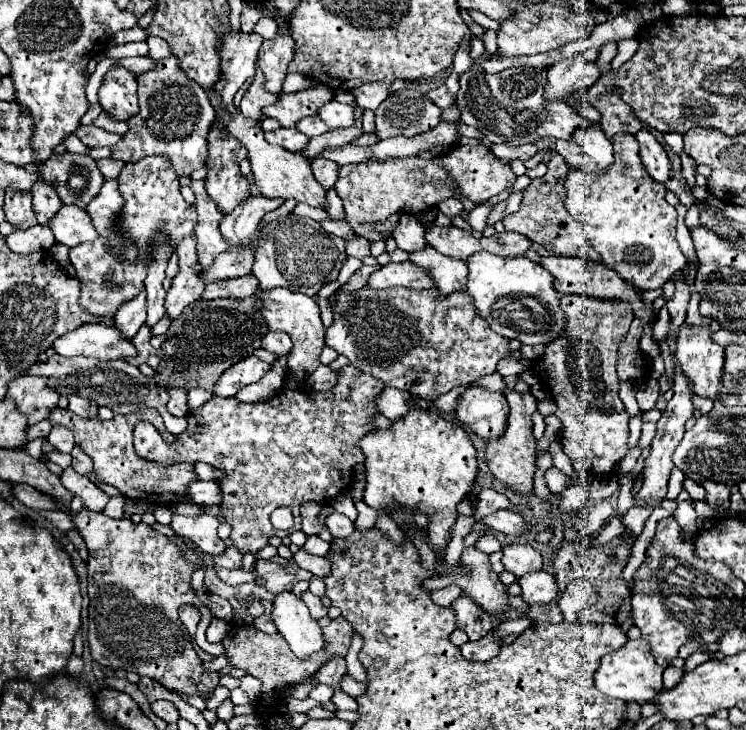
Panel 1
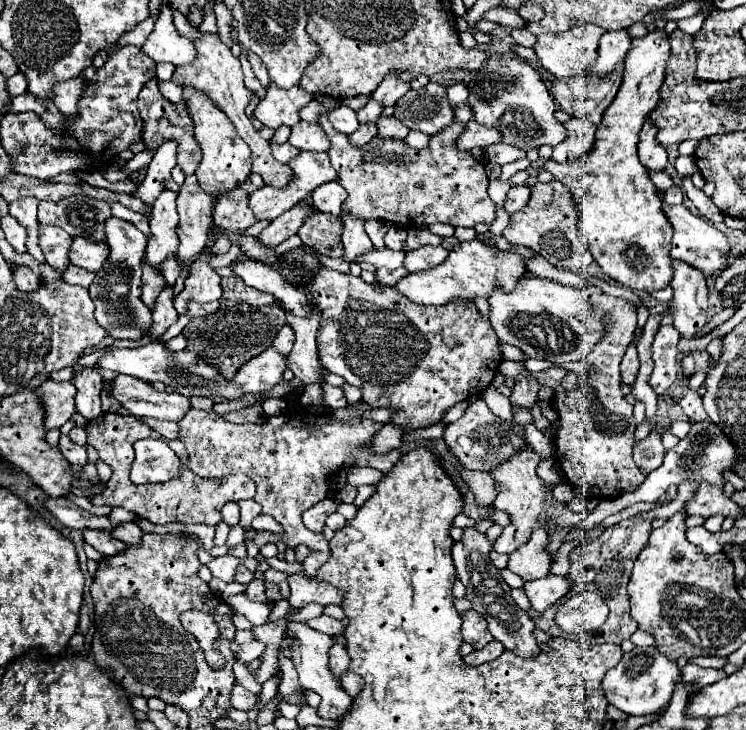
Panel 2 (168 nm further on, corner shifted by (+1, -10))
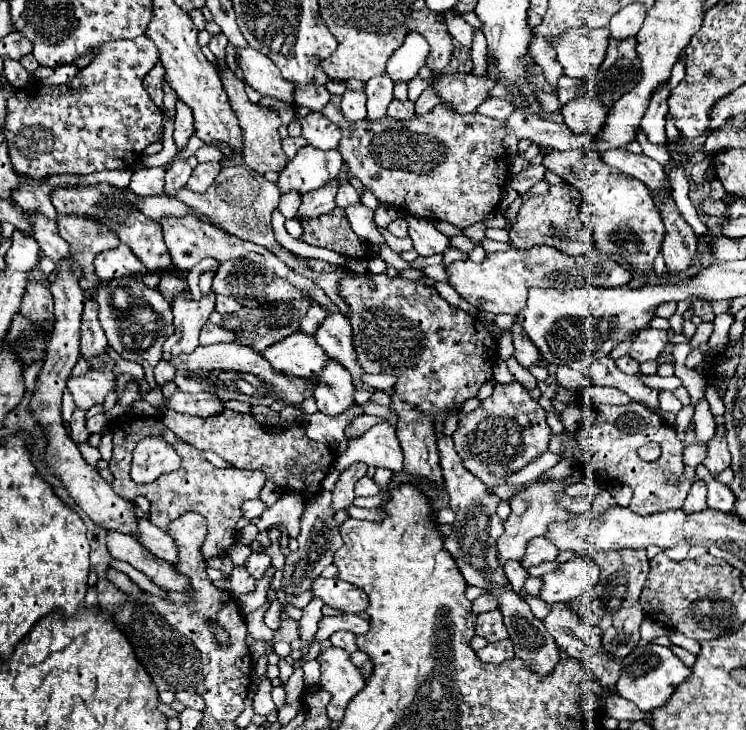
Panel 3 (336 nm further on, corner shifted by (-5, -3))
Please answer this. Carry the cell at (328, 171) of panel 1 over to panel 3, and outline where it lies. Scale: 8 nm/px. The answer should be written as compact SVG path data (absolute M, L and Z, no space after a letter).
M340 179L338 193L336 193L336 205L350 207L350 205L356 205L358 201L360 201L360 195L356 193L356 189L346 179Z

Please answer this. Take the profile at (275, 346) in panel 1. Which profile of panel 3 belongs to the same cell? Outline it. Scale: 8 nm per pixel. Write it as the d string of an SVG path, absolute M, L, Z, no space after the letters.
M312 303L312 305L310 305L310 309L306 311L306 315L304 315L302 323L300 323L300 331L304 331L306 335L314 335L314 333L316 333L316 329L320 327L320 323L324 321L324 317L326 317L324 309L322 309L320 305Z

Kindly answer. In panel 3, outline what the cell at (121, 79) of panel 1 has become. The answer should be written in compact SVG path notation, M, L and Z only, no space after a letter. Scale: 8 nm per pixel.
M140 35L136 39L124 39L104 43L98 47L94 61L80 69L76 79L66 85L48 85L32 81L18 89L8 99L8 115L4 135L8 141L10 161L18 175L42 179L60 173L94 173L106 169L132 169L142 157L146 145L160 141L162 131L162 109L158 109L142 87L144 75L158 63L156 45Z

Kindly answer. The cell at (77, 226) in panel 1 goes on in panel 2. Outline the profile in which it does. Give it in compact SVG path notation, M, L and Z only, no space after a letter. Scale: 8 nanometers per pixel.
M74 238L70 248L70 262L86 268L88 272L98 272L108 260L110 248L102 242L86 242L86 238Z

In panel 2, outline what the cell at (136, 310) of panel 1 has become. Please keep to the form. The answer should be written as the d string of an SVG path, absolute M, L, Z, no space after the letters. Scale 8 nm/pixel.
M146 258L142 260L142 270L144 270L144 274L142 274L142 300L146 302L146 306L154 306L156 296L166 286L166 280L160 270L146 264Z

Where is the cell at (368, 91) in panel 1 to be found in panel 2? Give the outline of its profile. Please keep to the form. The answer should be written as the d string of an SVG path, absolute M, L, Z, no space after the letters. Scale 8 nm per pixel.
M390 72L386 74L386 80L380 82L380 86L374 90L372 98L382 102L384 106L392 106L396 104L406 92L410 90L410 82L408 80L402 80L396 72Z

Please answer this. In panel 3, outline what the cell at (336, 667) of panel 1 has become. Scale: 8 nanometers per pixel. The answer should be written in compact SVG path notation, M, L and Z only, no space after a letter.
M338 631L336 635L330 637L332 645L344 649L348 655L352 655L358 647L356 647L356 635L352 635L352 631Z

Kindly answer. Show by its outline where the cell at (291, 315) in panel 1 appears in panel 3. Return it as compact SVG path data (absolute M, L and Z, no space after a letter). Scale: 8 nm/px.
M164 273L162 279L160 279L160 283L158 283L158 291L160 291L166 299L170 299L170 301L174 301L182 289L184 289L184 283L182 283L180 279L168 275L168 273Z

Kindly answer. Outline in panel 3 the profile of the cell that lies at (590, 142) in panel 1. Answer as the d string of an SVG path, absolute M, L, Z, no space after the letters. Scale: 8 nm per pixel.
M582 93L580 97L568 101L562 107L562 115L572 133L598 135L606 119L606 107L598 99L592 99Z

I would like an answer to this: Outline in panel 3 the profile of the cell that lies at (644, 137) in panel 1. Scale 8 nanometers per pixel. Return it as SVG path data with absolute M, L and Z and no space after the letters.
M660 85L654 91L654 95L650 99L650 105L648 105L648 111L646 111L646 115L640 123L648 141L658 145L658 147L666 147L664 125L666 125L666 113L668 113L668 105L666 105L668 95L670 95L670 91L666 89L666 85Z

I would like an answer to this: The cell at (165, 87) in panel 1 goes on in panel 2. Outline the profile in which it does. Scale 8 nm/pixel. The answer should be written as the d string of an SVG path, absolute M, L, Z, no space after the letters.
M152 78L146 82L146 86L138 94L138 110L140 110L142 120L144 120L144 144L146 144L146 148L156 148L162 142L174 138L174 142L178 142L178 166L184 170L186 176L194 174L196 166L198 166L198 158L202 158L202 152L198 150L198 142L194 142L194 124L190 122L190 116L186 114L184 104L172 106L160 94L156 78Z

